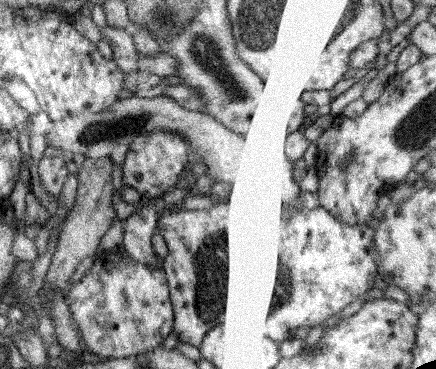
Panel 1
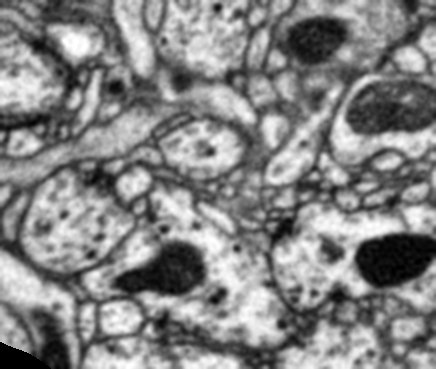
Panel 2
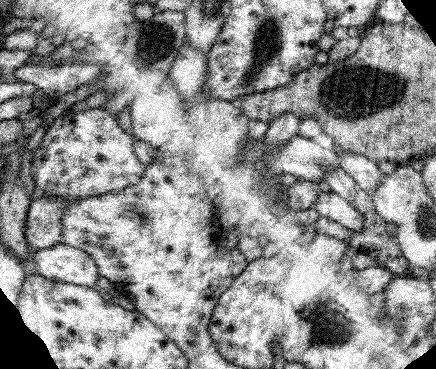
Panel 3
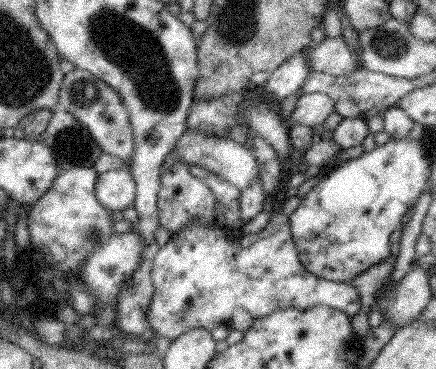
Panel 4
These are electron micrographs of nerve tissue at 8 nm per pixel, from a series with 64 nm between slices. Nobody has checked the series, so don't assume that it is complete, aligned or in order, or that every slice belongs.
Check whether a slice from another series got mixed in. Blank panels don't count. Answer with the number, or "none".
none

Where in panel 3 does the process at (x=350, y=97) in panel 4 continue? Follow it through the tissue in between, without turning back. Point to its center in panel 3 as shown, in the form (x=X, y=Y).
(x=374, y=240)

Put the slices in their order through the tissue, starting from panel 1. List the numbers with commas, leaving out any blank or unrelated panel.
1, 2, 3, 4

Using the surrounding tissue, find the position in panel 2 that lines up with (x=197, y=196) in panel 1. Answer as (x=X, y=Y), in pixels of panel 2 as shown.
(x=204, y=203)

